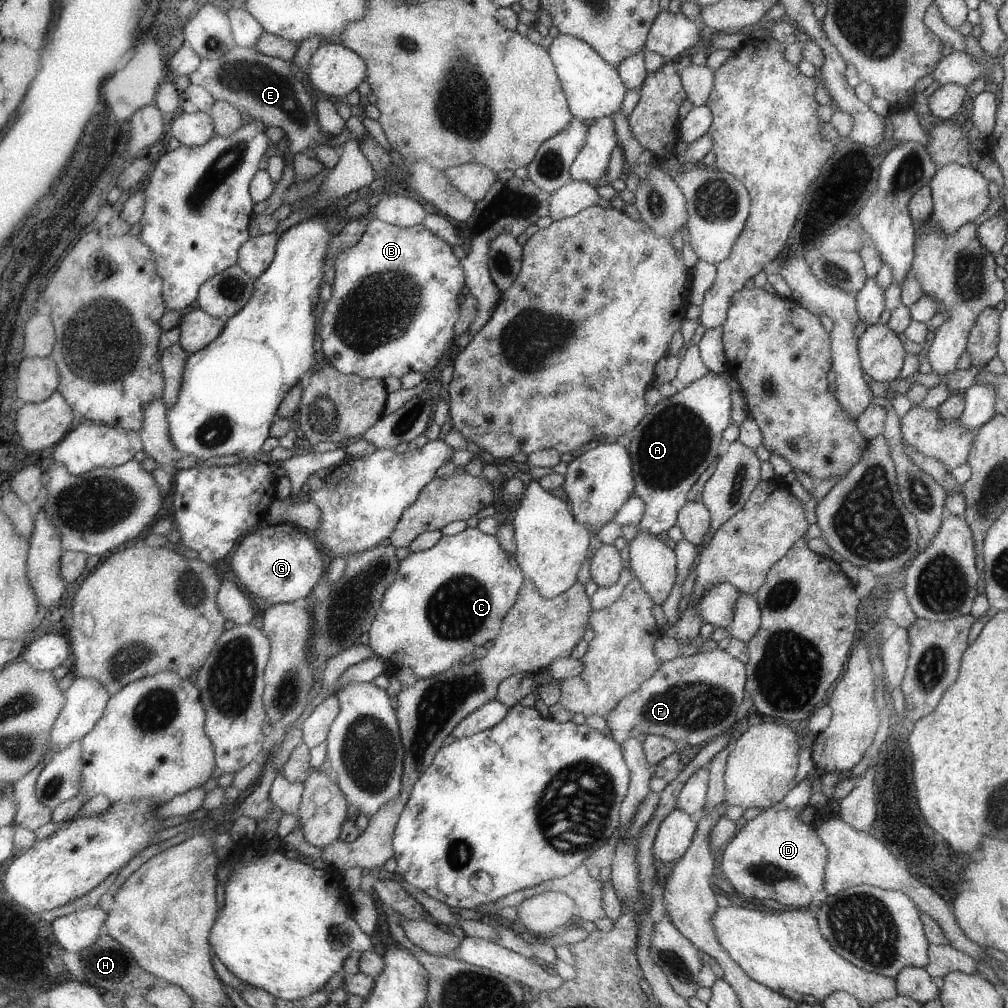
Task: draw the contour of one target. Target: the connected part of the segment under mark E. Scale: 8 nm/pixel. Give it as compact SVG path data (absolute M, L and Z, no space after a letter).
M235 46L234 48L231 48L228 52L225 52L224 56L221 56L220 58L217 58L216 60L208 60L203 59L201 62L201 66L193 72L189 76L189 80L191 81L191 85L198 85L199 87L205 88L207 91L211 92L213 94L213 98L215 98L216 101L226 101L230 104L233 104L235 108L239 110L239 112L244 112L246 114L249 114L253 120L261 120L261 122L265 122L267 126L271 127L280 127L287 139L289 140L289 146L287 147L286 152L281 156L285 161L291 162L293 161L293 157L298 152L305 151L305 149L310 149L311 144L315 144L315 147L318 149L320 147L317 147L317 144L331 144L333 142L333 138L329 136L329 134L325 134L325 132L321 132L321 126L317 124L317 113L316 113L316 104L313 104L313 100L311 100L311 94L307 92L305 93L305 84L303 84L303 80L301 78L295 76L295 72L291 70L291 66L289 66L289 60L276 58L276 57L269 57L265 54L262 54L261 52L258 52L257 50L254 50L252 48L245 48L241 46Z

